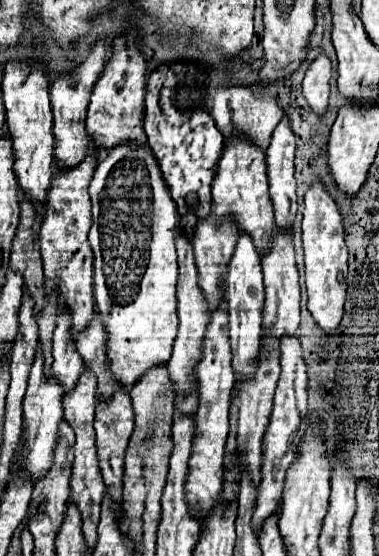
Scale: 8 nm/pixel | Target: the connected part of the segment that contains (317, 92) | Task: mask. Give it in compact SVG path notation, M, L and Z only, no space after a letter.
M321 52L315 62L311 62L305 78L303 78L303 96L309 104L309 108L323 116L327 112L327 100L329 100L329 76L331 76L331 62Z

